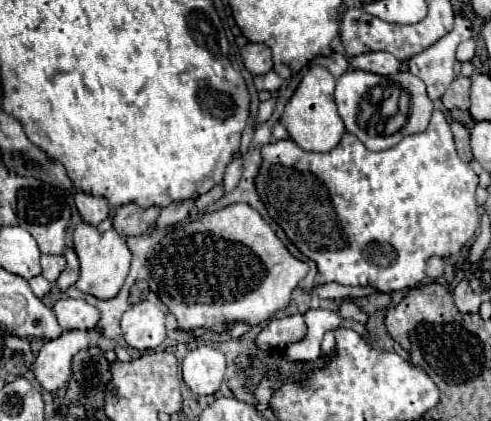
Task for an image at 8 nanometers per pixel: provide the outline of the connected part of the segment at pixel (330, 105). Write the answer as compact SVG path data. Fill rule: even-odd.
M312 65L304 73L300 85L296 87L294 95L290 97L290 101L284 107L280 123L290 133L290 139L296 145L300 145L304 151L330 151L338 145L340 137L346 131L342 119L338 117L338 111L336 111L334 85L336 85L336 79L326 67Z

